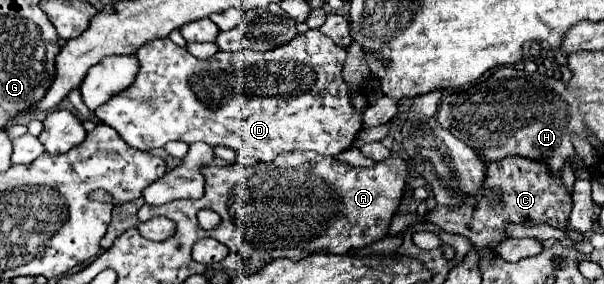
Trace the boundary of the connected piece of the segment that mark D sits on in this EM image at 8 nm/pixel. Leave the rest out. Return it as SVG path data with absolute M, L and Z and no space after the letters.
M308 30L304 34L296 34L288 44L278 46L274 50L268 52L256 52L256 50L242 50L242 52L216 52L212 58L208 60L198 60L192 54L186 52L186 48L176 46L170 38L162 38L162 40L152 40L150 44L144 44L142 48L138 48L136 52L138 60L140 60L140 72L134 80L132 86L128 86L126 90L122 90L120 94L116 94L112 100L108 100L106 104L98 106L94 110L94 114L108 124L110 128L114 128L122 140L126 144L130 144L136 150L154 150L154 148L162 148L166 142L170 140L182 140L186 144L192 142L206 142L210 146L230 146L236 150L236 154L240 156L252 156L260 162L270 162L274 160L278 154L282 152L292 152L292 150L312 150L318 152L322 156L338 156L342 150L348 150L354 142L354 138L358 136L358 132L362 130L362 112L358 112L350 102L352 102L352 88L344 82L342 78L342 68L344 68L344 60L346 60L346 50L336 46L332 38L324 36L320 30Z

